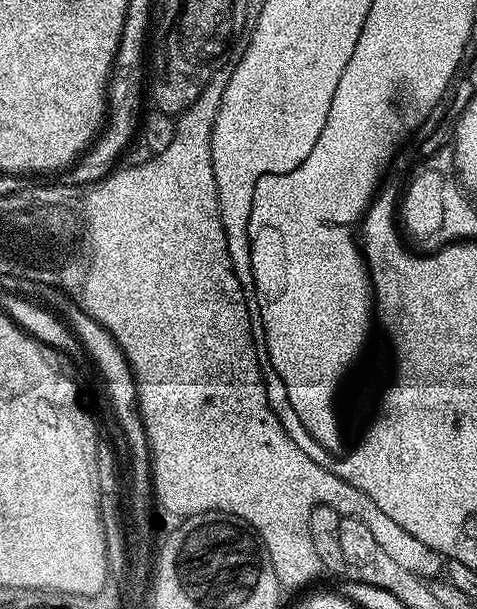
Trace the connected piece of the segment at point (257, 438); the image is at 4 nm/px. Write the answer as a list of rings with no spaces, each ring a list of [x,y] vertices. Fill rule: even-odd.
[[[217,71],[208,80],[206,87],[202,87],[198,99],[194,99],[194,103],[190,103],[190,107],[175,118],[174,139],[171,141],[170,147],[166,147],[166,151],[152,154],[150,161],[143,163],[140,167],[117,168],[115,172],[113,171],[107,176],[107,179],[112,183],[111,190],[104,190],[88,197],[88,217],[91,217],[91,238],[94,239],[93,262],[90,263],[88,274],[79,290],[81,305],[89,316],[108,330],[117,341],[118,347],[125,353],[125,359],[128,361],[128,367],[135,381],[140,417],[144,424],[147,447],[151,453],[152,488],[155,500],[158,505],[158,500],[160,500],[160,505],[166,512],[177,513],[177,518],[180,519],[193,517],[199,513],[229,513],[245,521],[252,532],[259,537],[260,544],[263,545],[264,551],[274,567],[274,575],[280,580],[281,586],[285,590],[300,589],[303,585],[310,584],[312,576],[315,575],[316,571],[318,572],[320,561],[314,551],[309,548],[308,520],[311,512],[319,505],[333,508],[340,518],[353,517],[358,519],[363,526],[370,529],[378,549],[385,552],[386,555],[390,555],[390,559],[394,559],[394,563],[398,563],[403,570],[418,577],[439,578],[446,565],[445,558],[441,557],[438,551],[426,547],[419,539],[414,539],[414,535],[410,535],[410,531],[402,531],[402,527],[398,527],[398,523],[394,523],[394,519],[382,515],[382,511],[375,506],[374,499],[370,499],[350,483],[338,479],[338,475],[334,475],[331,469],[322,468],[318,462],[311,458],[310,453],[305,452],[301,442],[284,425],[276,422],[274,409],[266,403],[267,391],[261,388],[260,377],[257,377],[256,360],[252,352],[255,341],[253,340],[251,312],[248,309],[242,283],[235,275],[230,251],[226,247],[226,235],[222,231],[218,191],[214,183],[214,167],[212,166],[212,152],[210,151],[214,119],[218,115],[218,107],[222,103],[222,91],[226,91],[227,82],[228,73]]]

